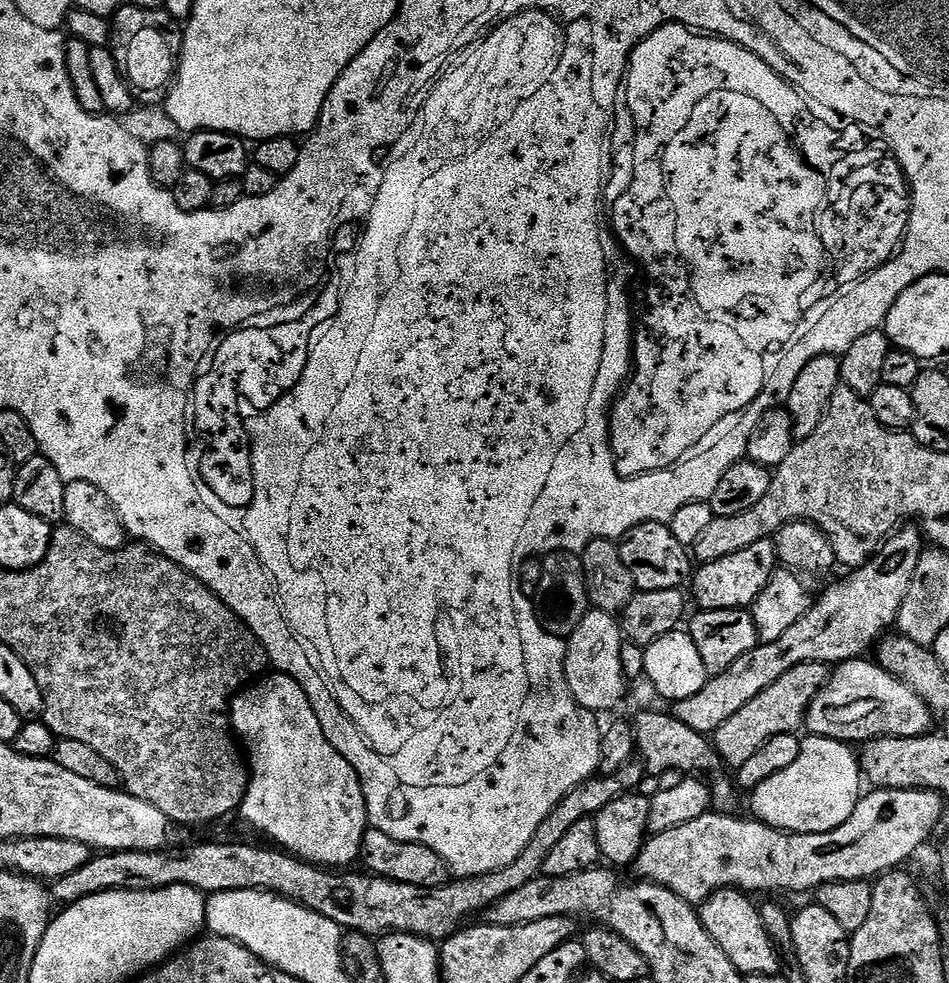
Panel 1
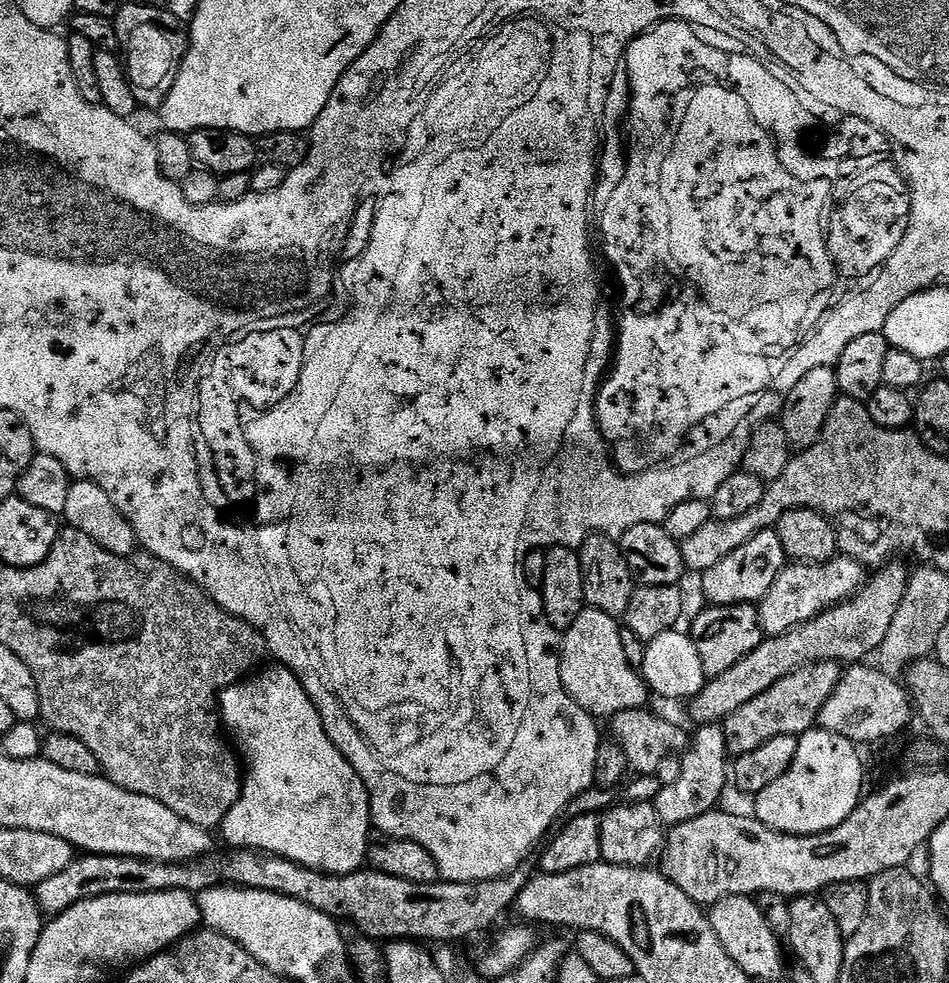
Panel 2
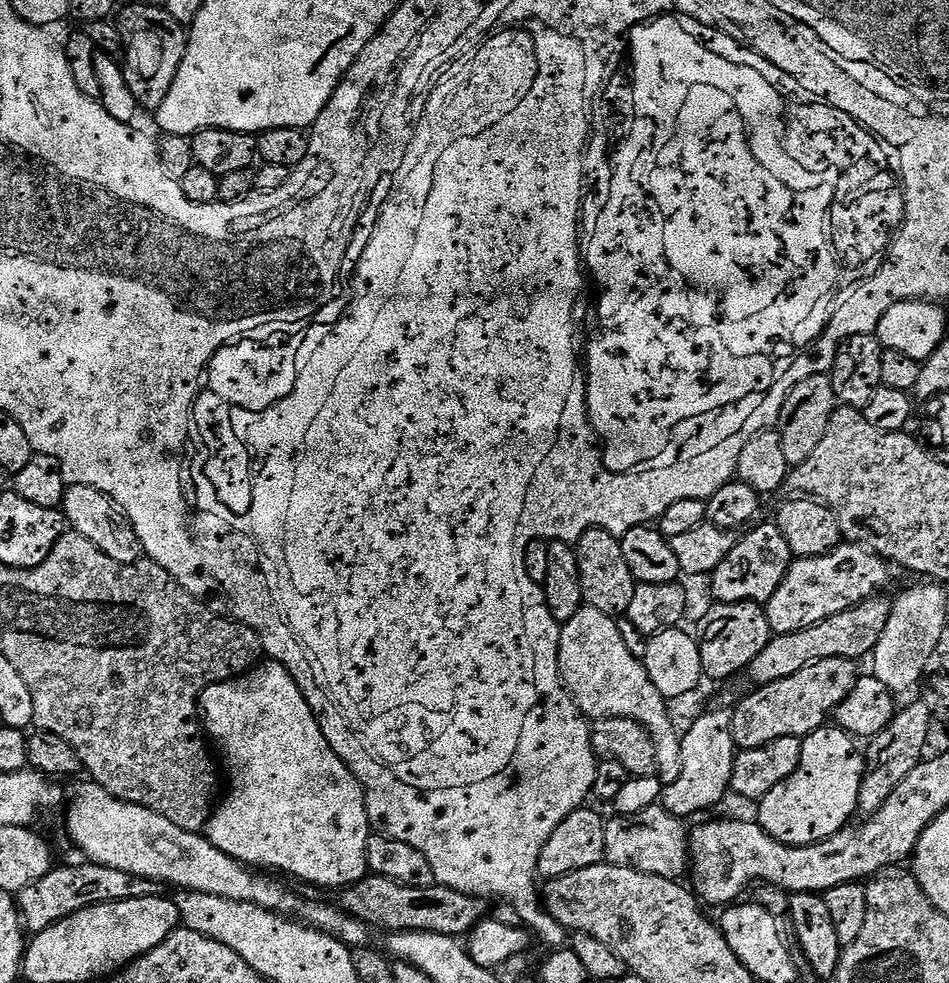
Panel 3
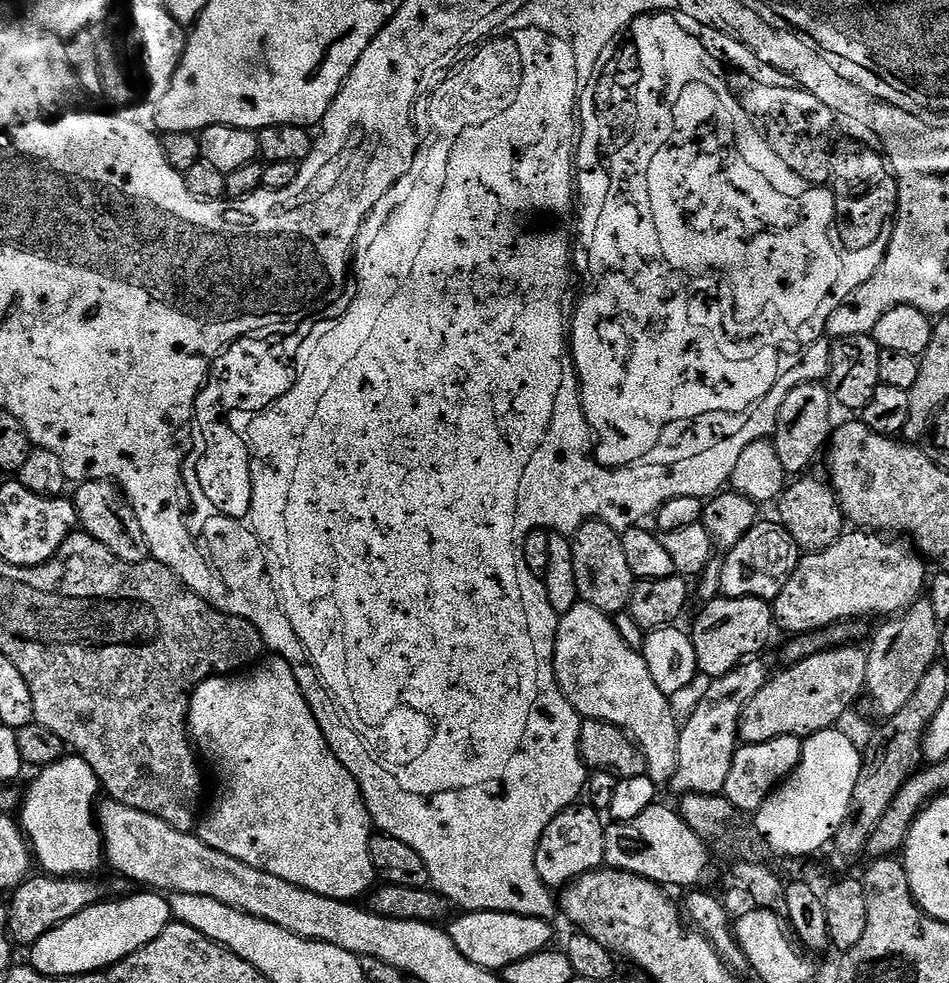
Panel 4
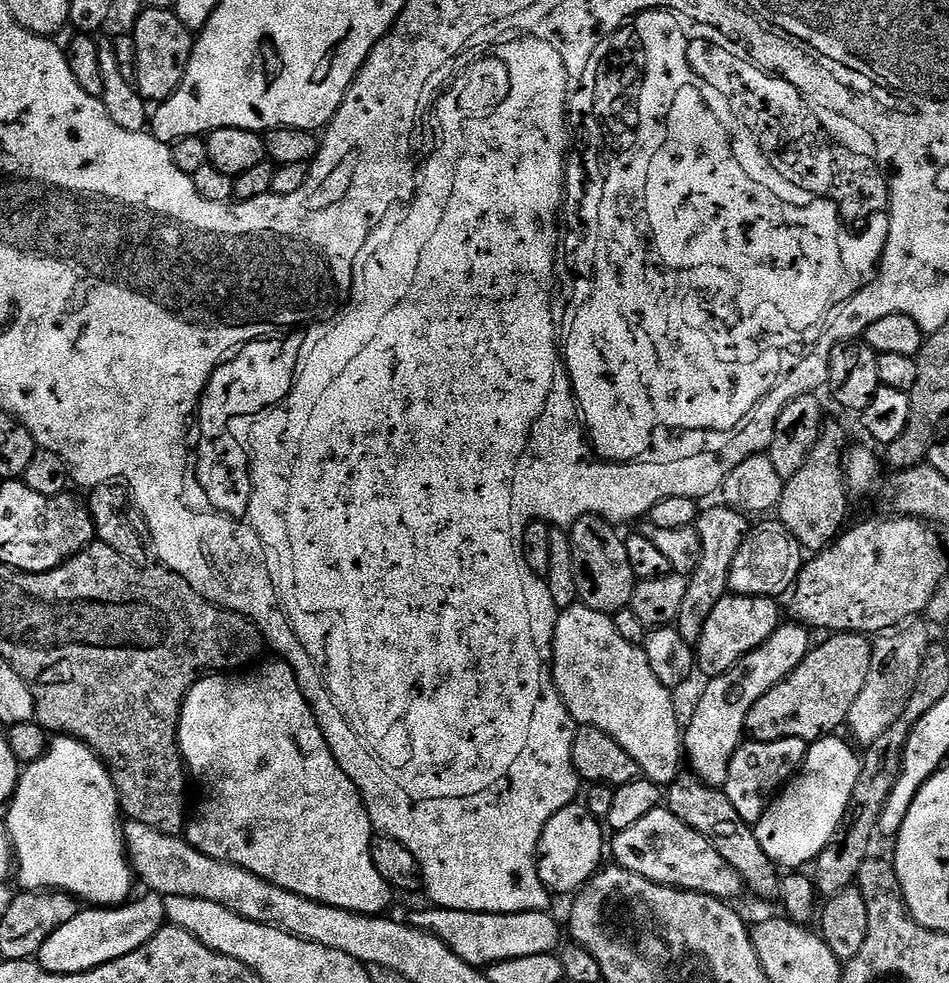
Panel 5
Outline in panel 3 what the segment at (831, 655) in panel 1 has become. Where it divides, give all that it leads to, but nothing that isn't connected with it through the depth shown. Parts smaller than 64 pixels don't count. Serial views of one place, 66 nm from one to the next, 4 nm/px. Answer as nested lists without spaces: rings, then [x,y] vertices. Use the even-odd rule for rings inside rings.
[[[884,594],[871,596],[850,610],[842,610],[842,614],[834,614],[806,630],[798,630],[794,634],[773,636],[772,641],[750,662],[746,670],[749,685],[761,688],[770,682],[778,682],[778,678],[790,678],[790,674],[798,674],[806,666],[814,662],[822,662],[822,658],[846,658],[857,662],[871,657],[878,646],[878,638],[882,638],[882,630],[886,630],[886,622],[890,622],[892,600]]]

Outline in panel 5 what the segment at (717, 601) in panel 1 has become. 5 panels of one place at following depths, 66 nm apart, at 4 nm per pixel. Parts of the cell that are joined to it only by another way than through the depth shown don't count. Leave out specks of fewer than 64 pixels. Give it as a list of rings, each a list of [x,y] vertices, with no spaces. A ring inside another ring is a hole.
[[[778,521],[768,522],[761,528],[753,527],[742,542],[734,562],[730,566],[729,589],[738,596],[784,595],[795,585],[796,577],[804,565],[803,549],[795,546],[786,532],[784,525]]]

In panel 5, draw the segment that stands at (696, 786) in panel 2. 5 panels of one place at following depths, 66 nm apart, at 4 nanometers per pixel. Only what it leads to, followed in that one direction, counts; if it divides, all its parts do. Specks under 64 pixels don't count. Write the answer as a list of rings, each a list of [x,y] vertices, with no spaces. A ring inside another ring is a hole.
[[[781,623],[776,632],[762,646],[758,646],[750,654],[746,654],[729,672],[721,676],[711,677],[692,712],[692,717],[686,720],[682,732],[682,752],[691,775],[710,788],[723,789],[730,768],[731,759],[740,748],[746,733],[746,714],[766,690],[778,686],[804,661],[810,651],[807,627],[799,623]]]

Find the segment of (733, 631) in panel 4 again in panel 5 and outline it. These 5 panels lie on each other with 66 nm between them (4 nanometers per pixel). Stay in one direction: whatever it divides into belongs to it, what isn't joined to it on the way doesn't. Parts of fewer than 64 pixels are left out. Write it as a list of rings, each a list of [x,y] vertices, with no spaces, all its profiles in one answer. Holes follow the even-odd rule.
[[[725,594],[702,626],[700,639],[694,645],[694,664],[704,678],[721,676],[743,656],[766,642],[780,627],[782,617],[777,601],[770,596],[738,596]]]

